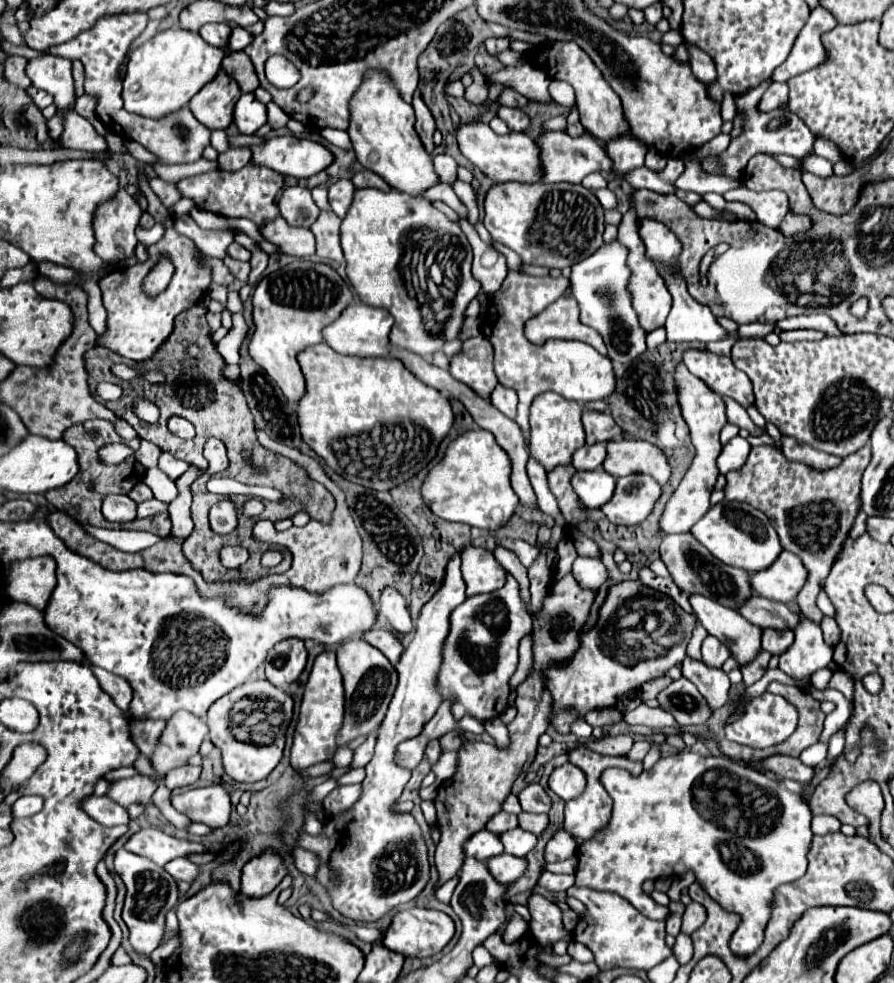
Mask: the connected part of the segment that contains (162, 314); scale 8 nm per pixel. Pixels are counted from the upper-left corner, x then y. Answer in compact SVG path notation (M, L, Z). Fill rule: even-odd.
M168 220L164 226L166 226L164 238L148 248L148 254L150 254L148 262L136 264L130 268L122 268L122 270L112 270L106 278L100 280L104 308L108 312L108 332L98 340L98 344L118 352L124 358L134 360L134 362L144 362L158 352L158 348L166 342L166 338L174 330L174 318L182 310L196 306L212 282L210 270L206 270L198 264L196 244L190 238L178 234L172 228L172 220ZM162 256L168 256L170 260L174 260L172 264L176 264L176 272L172 276L170 286L162 294L146 296L146 294L142 294L142 282Z

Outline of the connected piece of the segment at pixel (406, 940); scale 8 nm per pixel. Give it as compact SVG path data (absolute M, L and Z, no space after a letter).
M422 910L420 912L396 912L390 926L384 934L384 946L392 952L402 954L404 958L430 958L438 954L454 936L454 922L448 914L438 910Z

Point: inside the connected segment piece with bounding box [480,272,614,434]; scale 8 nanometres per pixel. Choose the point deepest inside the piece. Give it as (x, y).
(573, 369)

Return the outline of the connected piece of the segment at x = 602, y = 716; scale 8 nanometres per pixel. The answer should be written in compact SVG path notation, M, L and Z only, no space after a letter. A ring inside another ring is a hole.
M612 708L612 710L594 710L592 714L586 716L586 722L596 728L596 726L606 726L606 724L616 724L616 722L624 722L620 710Z

